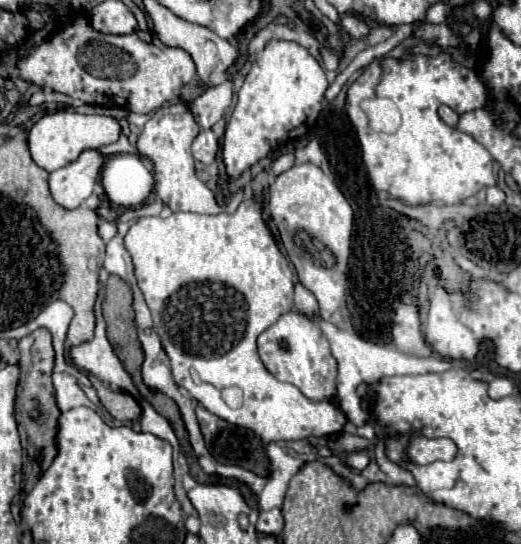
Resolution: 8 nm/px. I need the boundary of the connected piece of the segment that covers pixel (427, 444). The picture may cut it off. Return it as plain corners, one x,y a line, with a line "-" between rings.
412,438
408,446
408,458
418,464
430,464
436,460
452,460
457,454
456,444
449,438

